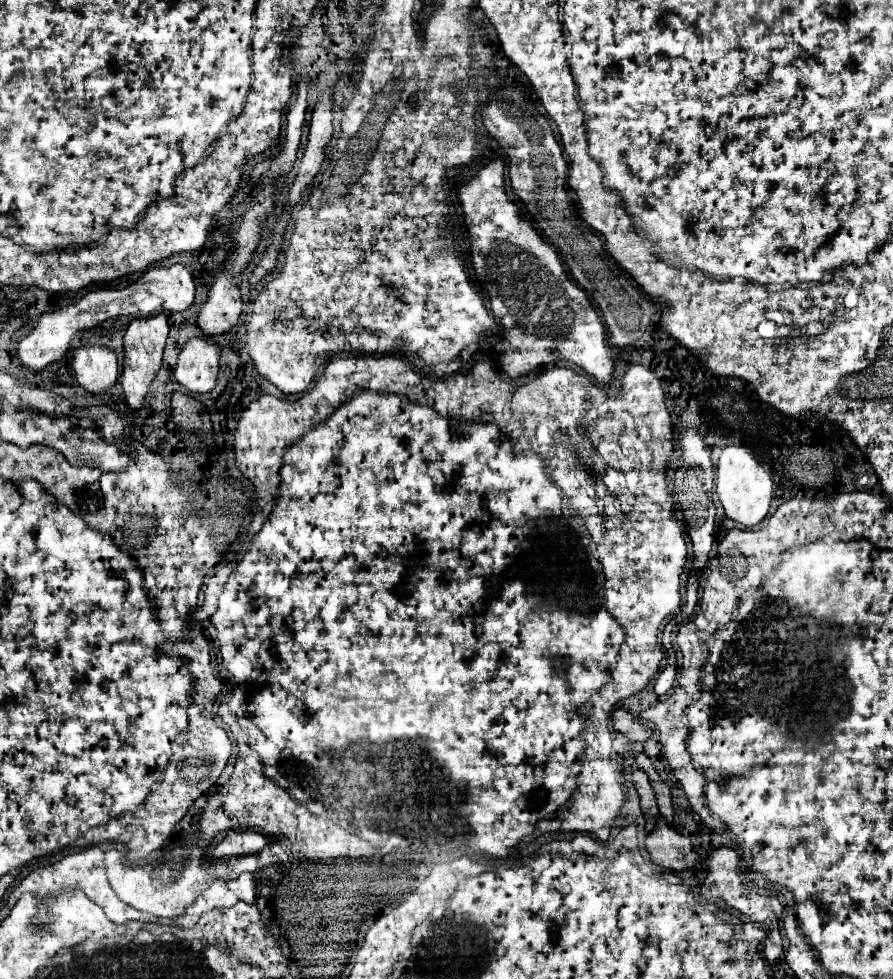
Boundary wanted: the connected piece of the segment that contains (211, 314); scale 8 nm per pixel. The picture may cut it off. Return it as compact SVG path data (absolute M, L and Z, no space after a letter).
M218 274L208 302L202 306L198 326L206 336L220 336L230 332L242 314L240 292L228 274Z

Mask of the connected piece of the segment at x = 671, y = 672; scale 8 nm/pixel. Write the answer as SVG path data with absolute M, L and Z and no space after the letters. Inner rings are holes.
M674 664L664 666L664 668L660 670L656 682L654 682L654 690L656 690L656 694L660 694L660 696L666 694L666 692L672 688L672 684L674 684L674 676L676 676L676 666L674 666Z

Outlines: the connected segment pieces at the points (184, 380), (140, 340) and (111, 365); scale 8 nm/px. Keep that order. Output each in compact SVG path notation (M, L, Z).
M192 338L178 356L178 366L174 370L176 380L196 394L206 394L214 390L218 380L218 348L214 348L206 338Z
M164 314L158 316L150 316L150 318L136 318L132 320L132 324L126 330L124 336L124 352L126 352L126 360L124 360L124 370L122 370L122 388L126 394L126 402L130 408L140 410L144 404L144 398L148 394L148 386L154 382L160 366L162 366L162 352L164 352L164 344L168 338L168 320Z
M88 344L74 352L72 370L78 384L88 394L104 394L118 380L118 364L112 350L100 344Z

